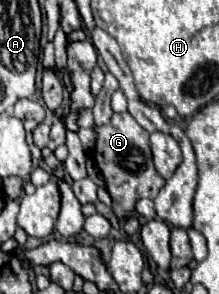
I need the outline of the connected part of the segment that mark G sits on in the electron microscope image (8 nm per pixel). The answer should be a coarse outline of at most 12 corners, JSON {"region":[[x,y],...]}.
{"region":[[129,112],[95,126],[91,152],[119,220],[155,198],[149,134]]}

